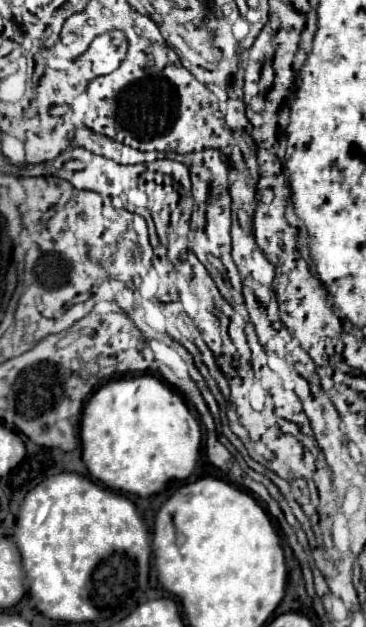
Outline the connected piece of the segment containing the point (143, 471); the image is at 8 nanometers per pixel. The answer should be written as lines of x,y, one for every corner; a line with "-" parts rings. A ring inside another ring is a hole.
154,376
106,382
90,396
80,422
82,460
90,476
100,480
106,488
116,488
118,492
136,494
140,498
158,494
170,480
186,480
192,474
200,454
200,436
200,424
190,414
182,396

